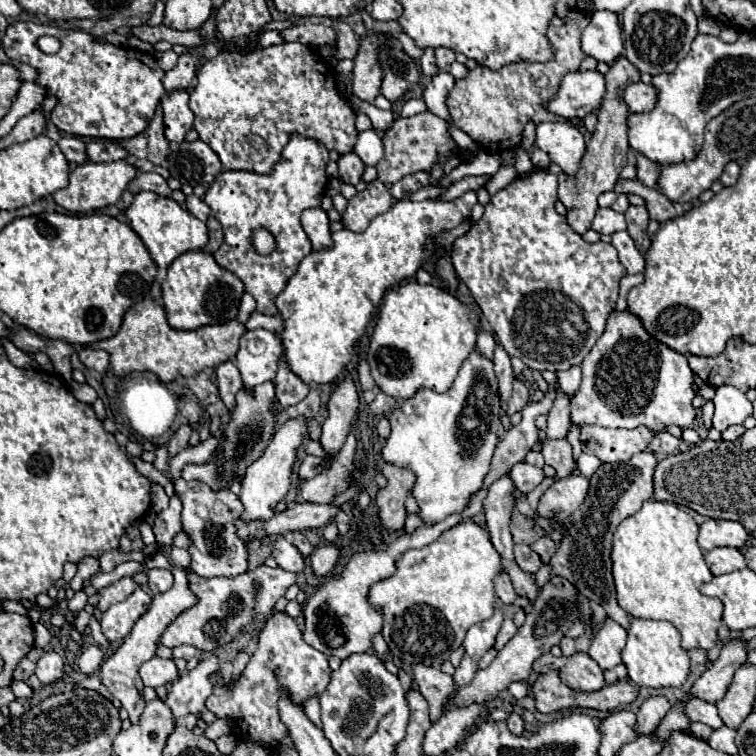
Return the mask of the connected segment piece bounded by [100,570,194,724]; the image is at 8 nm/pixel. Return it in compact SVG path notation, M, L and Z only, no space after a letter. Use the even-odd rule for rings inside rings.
M174 570L172 574L174 574L174 586L172 586L168 592L154 596L154 600L152 600L148 612L140 616L140 620L134 624L132 632L124 638L124 642L116 648L116 652L114 652L112 656L108 656L108 658L102 662L102 666L100 666L102 684L106 686L106 690L108 690L114 698L118 698L118 700L122 702L122 706L124 706L124 708L128 710L128 714L130 714L130 722L132 722L132 724L140 718L140 714L142 714L142 710L144 710L144 706L146 706L146 702L144 702L144 698L142 698L142 688L144 688L144 684L142 684L142 680L140 680L140 676L138 676L140 664L144 664L146 660L150 660L150 658L154 656L156 646L158 646L158 638L160 638L160 634L164 632L164 628L166 628L182 610L186 610L186 608L190 608L190 606L194 604L194 594L190 594L190 590L186 590L186 586L188 586L186 570Z

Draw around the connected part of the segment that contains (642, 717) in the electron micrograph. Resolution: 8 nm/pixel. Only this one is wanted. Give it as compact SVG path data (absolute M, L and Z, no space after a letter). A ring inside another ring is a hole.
M652 696L648 698L642 708L636 714L636 724L634 730L638 736L652 736L658 730L658 724L662 718L668 714L670 702L664 696Z

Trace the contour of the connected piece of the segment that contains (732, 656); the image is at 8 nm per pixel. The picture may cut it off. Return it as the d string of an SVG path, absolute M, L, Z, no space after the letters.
M742 638L726 640L718 660L694 682L690 692L708 702L718 702L726 694L734 672L746 662L746 652L746 642Z

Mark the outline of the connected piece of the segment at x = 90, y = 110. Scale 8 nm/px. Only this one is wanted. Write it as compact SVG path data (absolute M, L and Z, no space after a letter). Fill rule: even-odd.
M14 22L2 38L4 52L10 60L30 64L40 72L38 84L58 98L52 110L52 122L58 130L74 136L92 136L122 140L140 134L154 116L154 110L164 96L162 74L154 56L132 50L100 44L92 34L82 30L62 30L34 22ZM40 36L56 36L62 44L60 52L44 54L38 48Z

